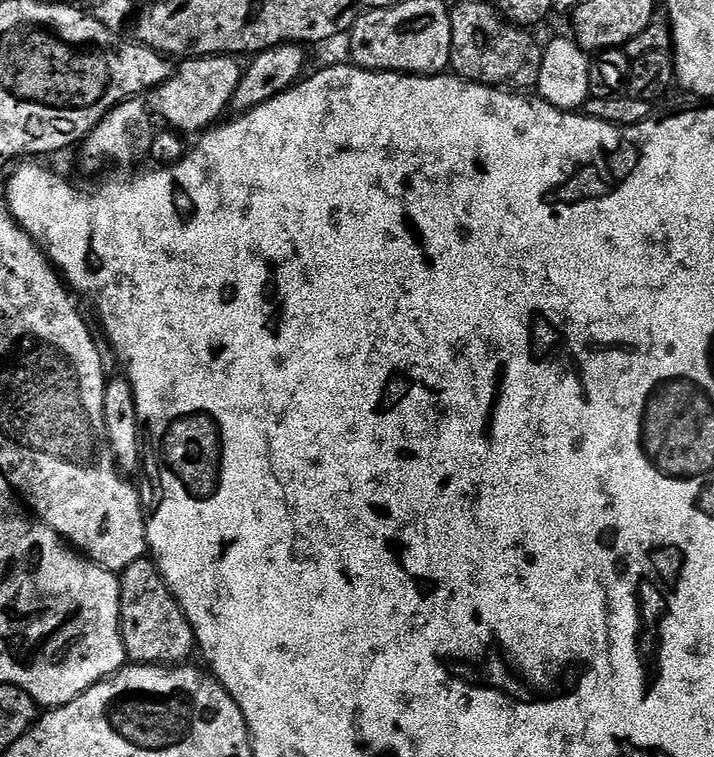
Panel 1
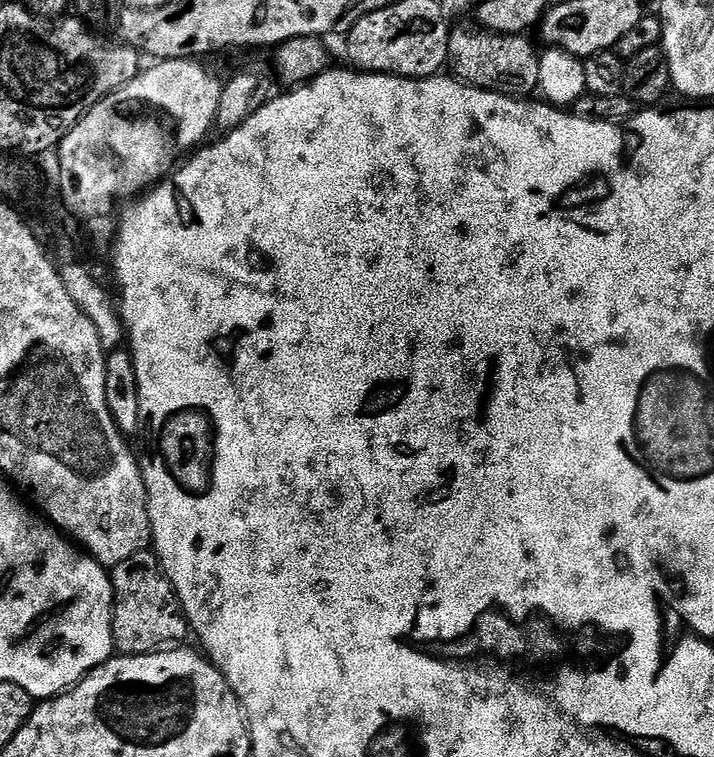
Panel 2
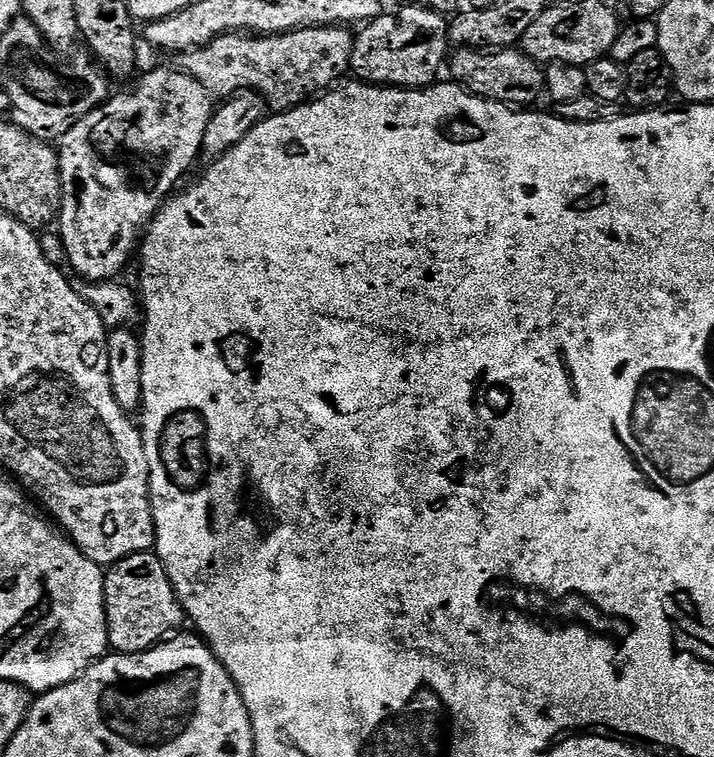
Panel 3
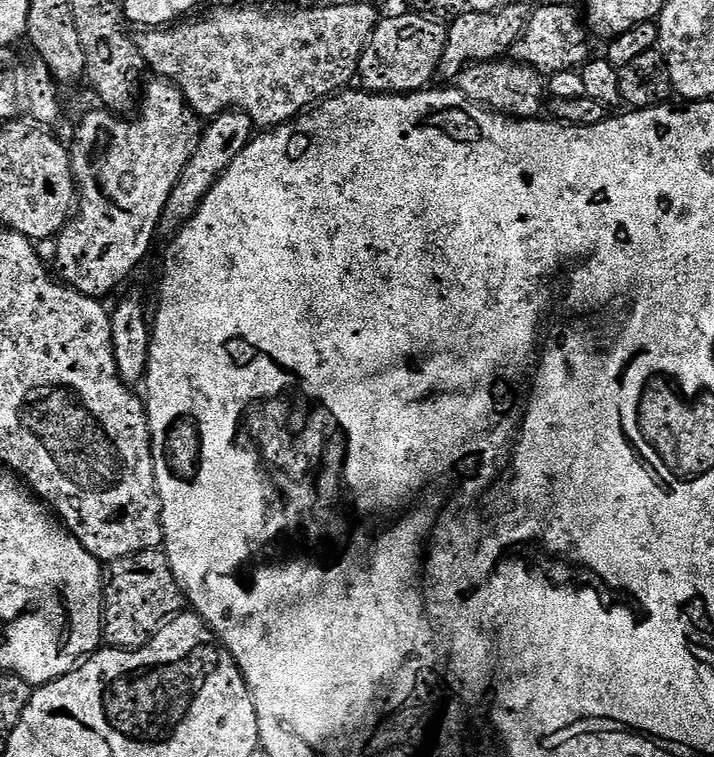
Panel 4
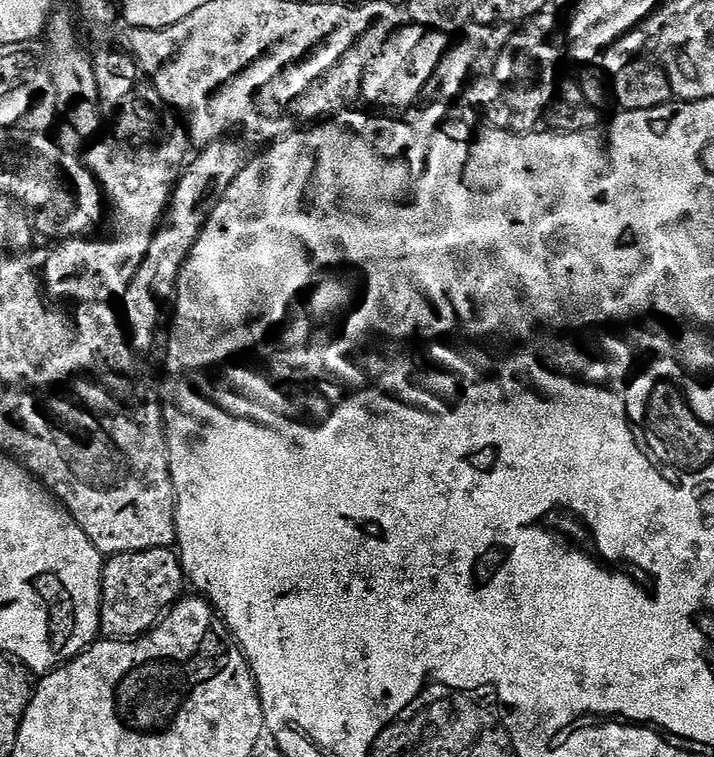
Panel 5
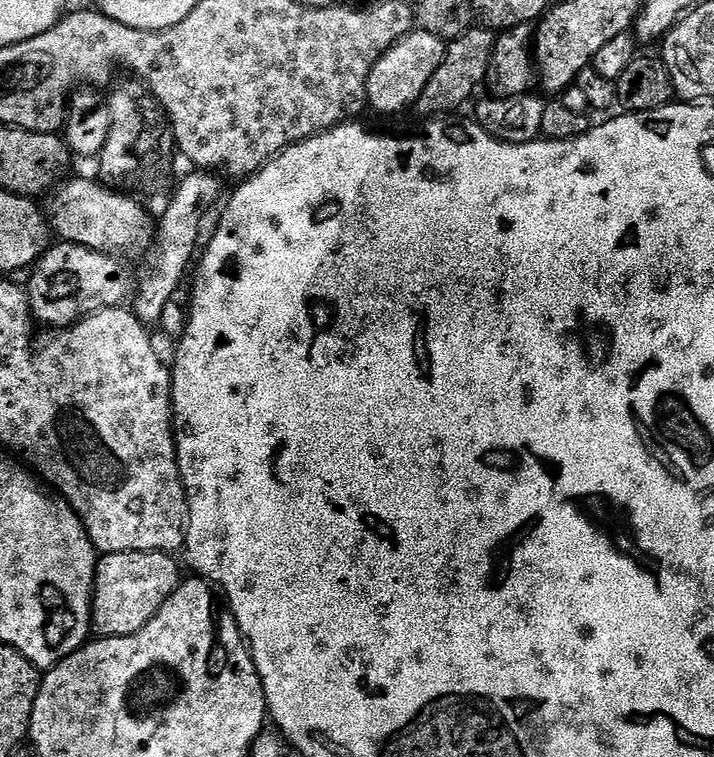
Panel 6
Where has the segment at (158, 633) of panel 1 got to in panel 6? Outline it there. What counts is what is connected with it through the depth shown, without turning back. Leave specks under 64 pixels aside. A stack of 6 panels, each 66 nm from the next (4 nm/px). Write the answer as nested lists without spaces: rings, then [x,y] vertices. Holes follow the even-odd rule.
[[[105,552],[96,561],[96,577],[94,578],[94,586],[92,587],[92,627],[91,631],[97,637],[106,636],[129,636],[138,630],[142,630],[142,626],[146,626],[146,622],[150,622],[150,618],[154,616],[164,604],[164,600],[170,596],[180,585],[182,573],[176,565],[177,557],[167,552]]]

